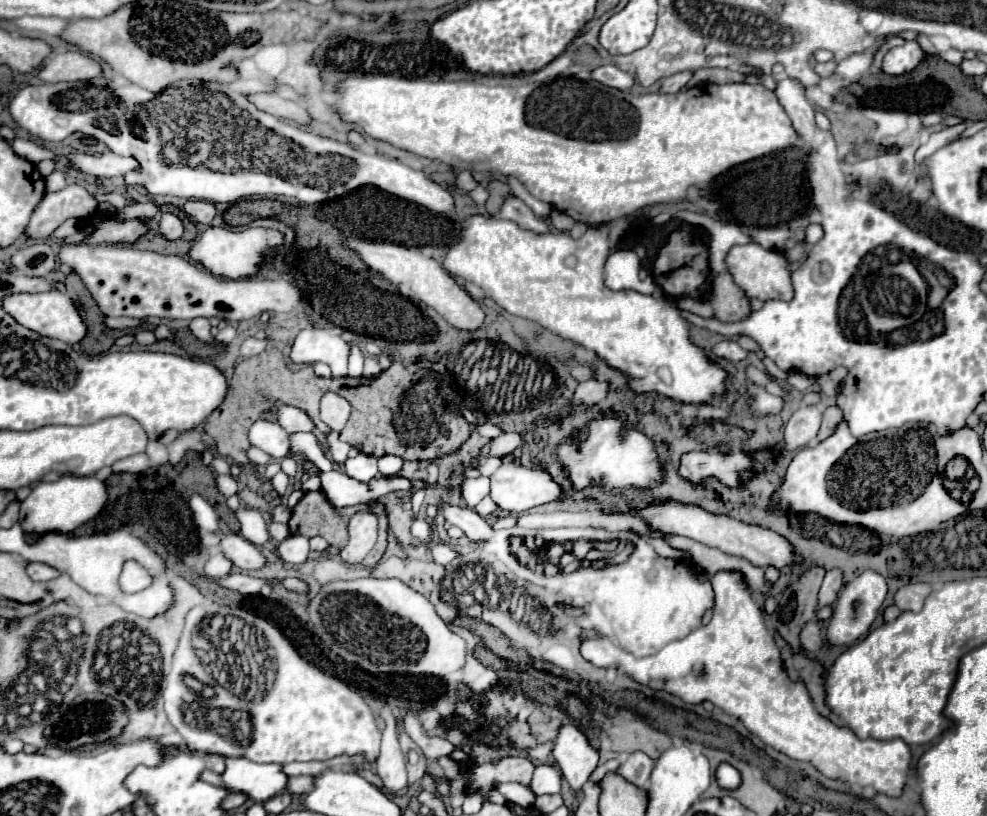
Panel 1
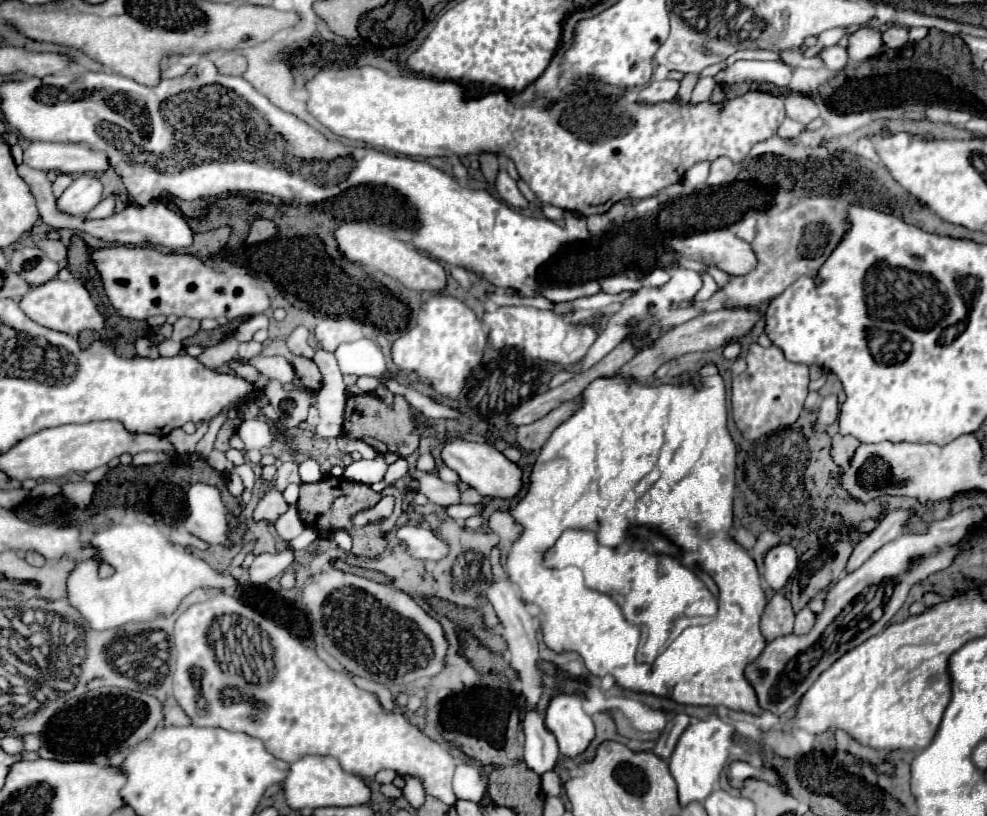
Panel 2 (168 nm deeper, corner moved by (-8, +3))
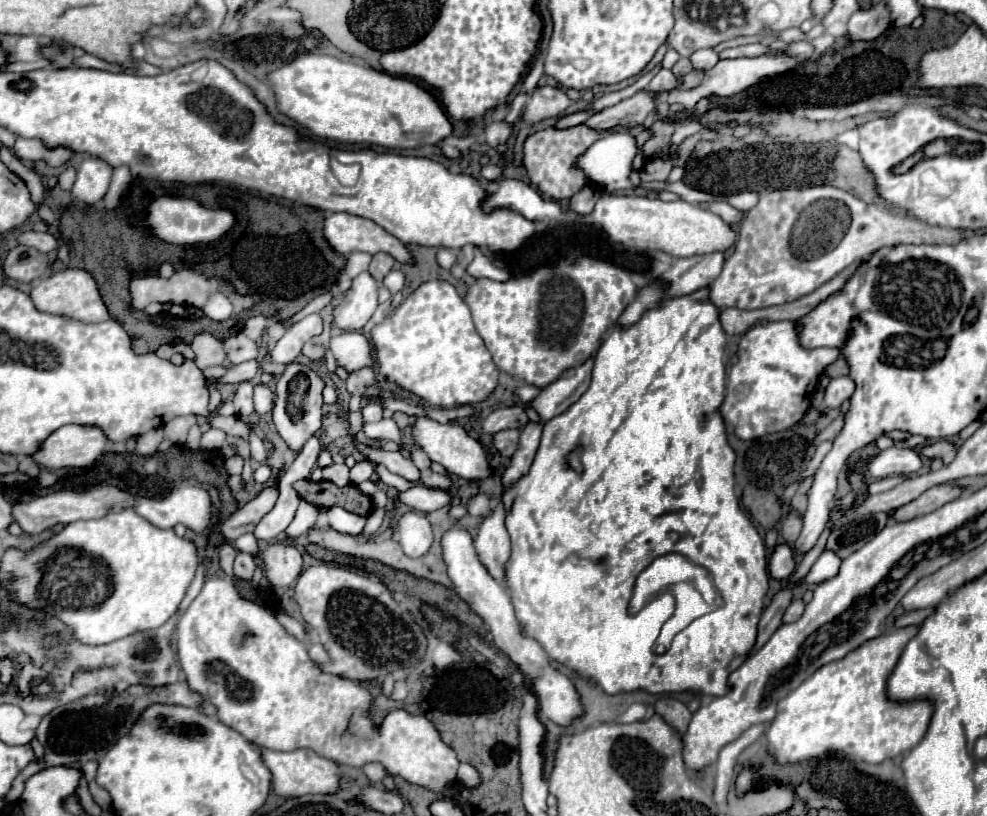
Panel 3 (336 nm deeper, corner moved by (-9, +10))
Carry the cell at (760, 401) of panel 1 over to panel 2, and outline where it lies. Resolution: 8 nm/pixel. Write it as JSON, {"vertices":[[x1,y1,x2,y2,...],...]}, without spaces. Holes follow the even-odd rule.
{"vertices":[[758,343,748,347,746,365,746,371,732,379,732,417,742,437,754,441,768,433,792,427,808,397,810,365,788,363,782,349,776,345,760,347]]}

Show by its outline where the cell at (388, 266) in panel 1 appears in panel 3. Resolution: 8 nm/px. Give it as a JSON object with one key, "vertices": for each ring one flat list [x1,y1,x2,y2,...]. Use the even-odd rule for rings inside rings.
{"vertices":[[337,212,325,218,325,238,329,244,343,256,351,252,367,252,367,254,389,254,399,264,413,266,415,258,399,242,395,236,387,234,381,226,367,218,359,218,353,214]]}

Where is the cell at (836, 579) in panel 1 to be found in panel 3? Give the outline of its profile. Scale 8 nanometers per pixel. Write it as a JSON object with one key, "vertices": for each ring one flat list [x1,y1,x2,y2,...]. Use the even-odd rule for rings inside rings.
{"vertices":[[933,486,931,490,925,490,919,498,907,502,907,506,899,506,897,510,893,510,893,522,909,522,911,518,921,518,959,496,961,490,955,486]]}

